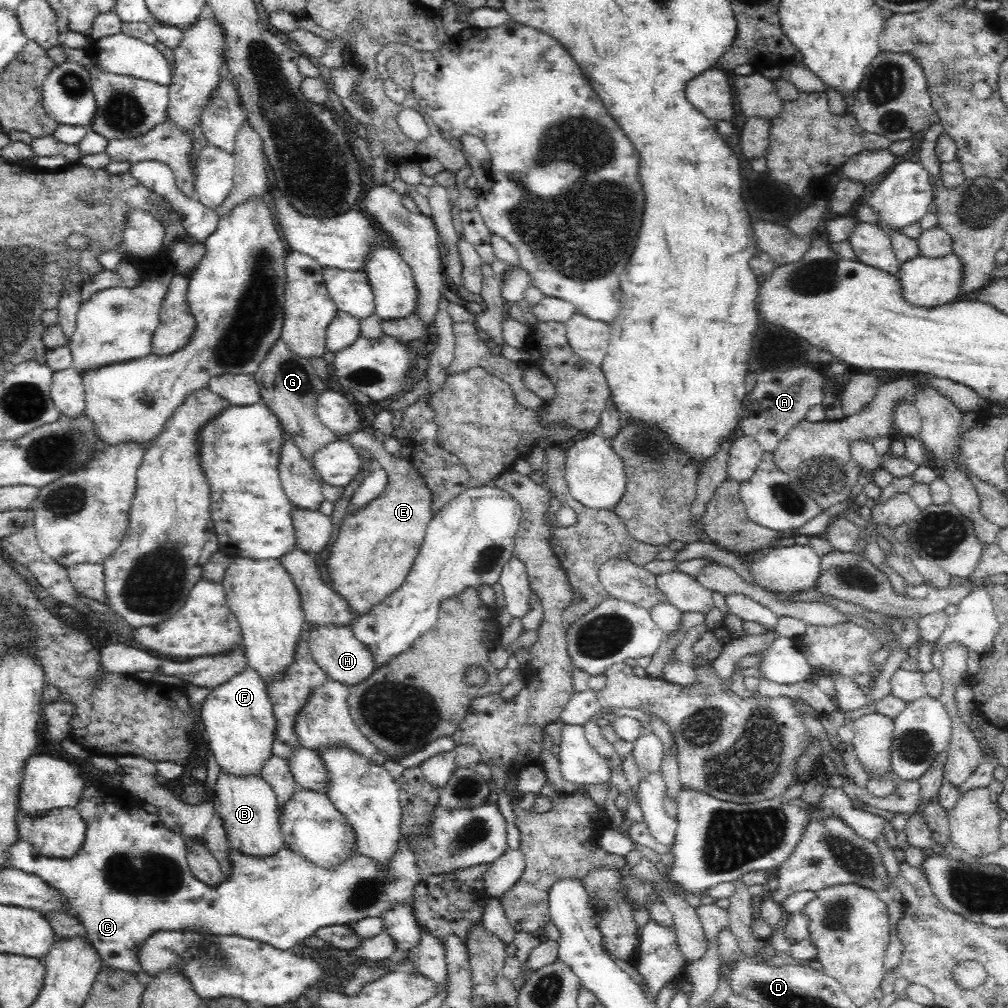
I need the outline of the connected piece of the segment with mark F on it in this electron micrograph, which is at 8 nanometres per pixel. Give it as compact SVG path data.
M246 665L240 673L211 689L199 716L206 730L207 745L220 769L234 775L260 776L264 760L272 754L276 720L268 700L267 684L254 667Z

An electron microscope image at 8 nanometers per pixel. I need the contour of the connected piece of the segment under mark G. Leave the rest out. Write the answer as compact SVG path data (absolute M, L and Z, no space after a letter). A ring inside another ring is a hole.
M278 337L260 361L258 370L252 375L260 390L262 403L277 416L282 428L292 435L292 439L305 458L311 460L318 448L332 442L336 439L336 435L328 430L313 413L311 406L314 400L328 389L316 375L309 359L292 352L281 337Z

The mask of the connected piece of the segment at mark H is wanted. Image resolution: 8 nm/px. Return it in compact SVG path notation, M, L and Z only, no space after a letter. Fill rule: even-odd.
M308 623L305 624L305 630L308 635L307 641L310 656L327 678L351 687L368 678L372 671L376 669L373 668L370 653L364 645L358 642L350 626L314 625L314 623Z

